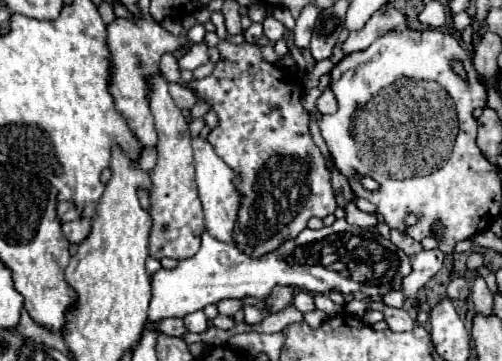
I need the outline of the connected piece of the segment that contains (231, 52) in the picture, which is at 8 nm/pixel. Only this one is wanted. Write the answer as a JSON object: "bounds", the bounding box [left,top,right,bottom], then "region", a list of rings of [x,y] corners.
{"bounds":[190,40,336,256],"region":[[[224,40],[224,42],[218,46],[218,50],[220,50],[220,62],[216,64],[214,72],[212,72],[208,78],[204,78],[204,80],[192,80],[192,82],[190,82],[190,88],[196,92],[198,98],[206,98],[206,100],[212,104],[212,110],[214,110],[214,112],[218,114],[218,118],[220,118],[220,124],[218,124],[218,128],[214,128],[214,130],[210,132],[208,142],[216,148],[216,154],[218,154],[228,166],[232,166],[232,168],[240,174],[240,192],[244,194],[244,198],[242,198],[238,222],[236,222],[236,228],[234,228],[234,242],[238,244],[238,248],[240,248],[242,252],[246,252],[246,254],[250,254],[250,256],[268,254],[270,250],[276,250],[282,242],[286,242],[286,240],[290,240],[290,238],[296,238],[296,236],[306,228],[306,224],[308,224],[308,220],[310,220],[312,216],[316,216],[316,218],[326,218],[326,216],[334,214],[334,210],[336,210],[336,198],[334,198],[334,194],[330,194],[330,178],[326,178],[326,162],[322,162],[322,154],[320,154],[318,146],[314,146],[314,142],[312,142],[312,138],[310,138],[310,130],[308,130],[308,126],[306,126],[306,118],[310,118],[310,116],[308,116],[308,112],[304,110],[304,106],[302,106],[302,102],[300,102],[302,86],[300,86],[298,78],[296,78],[292,72],[278,68],[276,64],[262,62],[260,46],[256,46],[256,44],[248,44],[248,42],[244,42],[244,44],[232,44],[232,42]]]}

